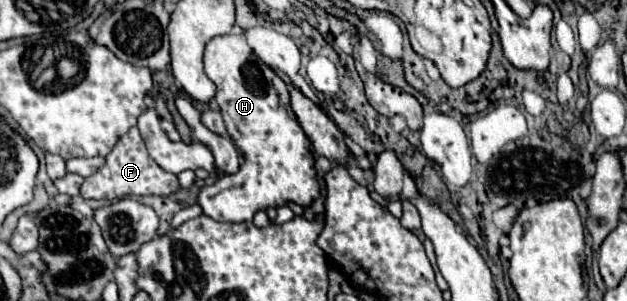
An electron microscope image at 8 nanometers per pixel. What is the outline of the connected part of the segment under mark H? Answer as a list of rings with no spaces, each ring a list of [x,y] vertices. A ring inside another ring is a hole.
[[[229,33],[213,37],[205,49],[205,73],[217,85],[215,99],[225,119],[225,127],[241,153],[245,153],[245,163],[235,175],[225,175],[215,181],[215,185],[205,185],[199,191],[197,205],[203,209],[203,215],[221,223],[241,223],[251,221],[255,211],[277,207],[287,201],[295,201],[303,207],[311,205],[311,201],[319,197],[319,185],[315,181],[315,169],[311,159],[311,143],[299,127],[293,109],[289,107],[287,85],[259,57],[253,57],[253,49],[249,47],[245,35]]]

